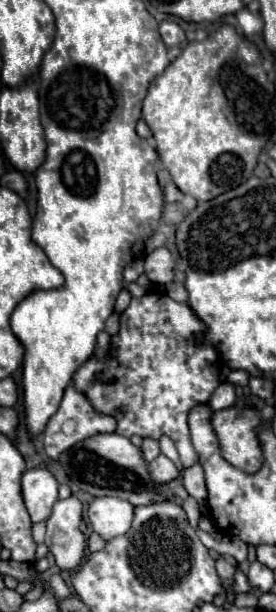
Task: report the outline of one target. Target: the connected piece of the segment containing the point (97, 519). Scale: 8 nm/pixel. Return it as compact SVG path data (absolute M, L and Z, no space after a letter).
M96 498L88 506L88 522L96 534L112 540L130 530L134 518L134 506L122 498Z

